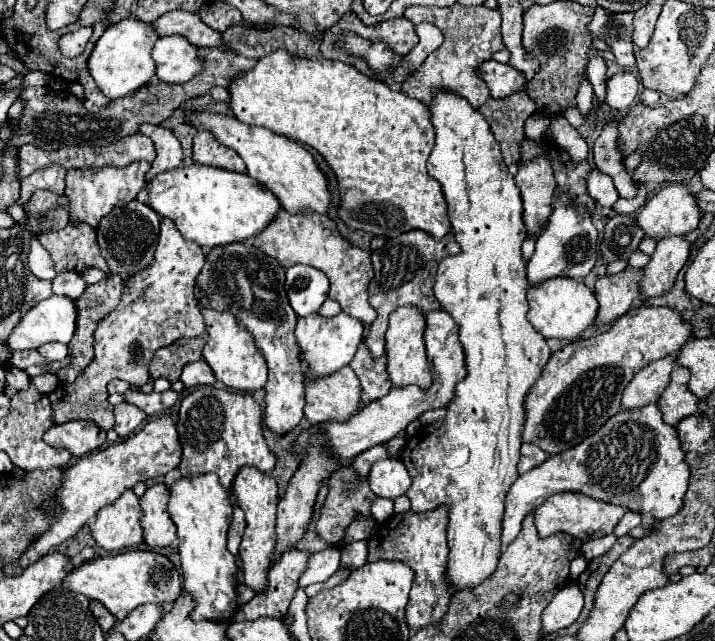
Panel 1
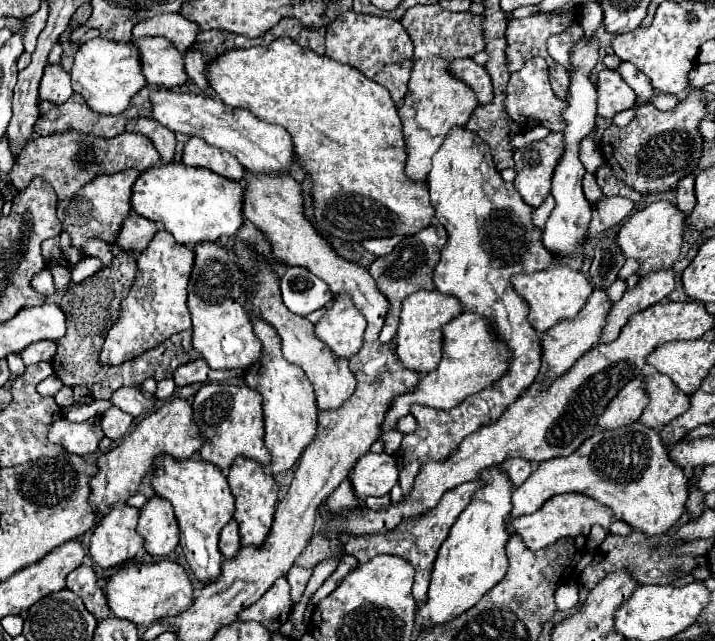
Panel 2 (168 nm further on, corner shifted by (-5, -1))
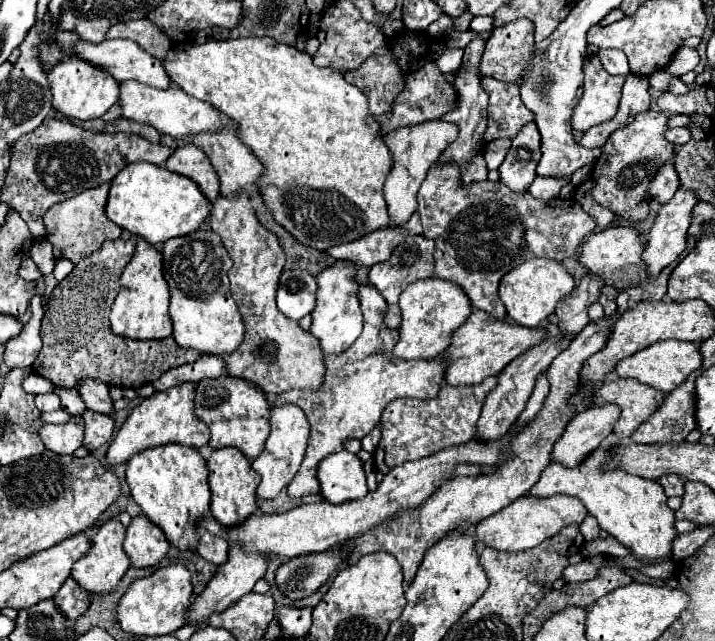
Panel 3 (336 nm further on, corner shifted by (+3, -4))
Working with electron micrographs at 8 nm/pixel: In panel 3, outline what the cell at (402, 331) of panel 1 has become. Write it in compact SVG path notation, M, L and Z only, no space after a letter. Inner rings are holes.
M429 277L419 279L411 283L403 293L399 301L403 323L399 327L401 339L393 349L393 355L399 359L433 359L441 355L451 345L451 335L467 321L473 307L469 303L469 297L457 283Z

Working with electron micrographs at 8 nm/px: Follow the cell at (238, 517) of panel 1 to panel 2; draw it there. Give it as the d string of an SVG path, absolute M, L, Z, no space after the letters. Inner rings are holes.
M231 520L223 530L219 538L219 550L225 558L233 558L239 552L239 524Z

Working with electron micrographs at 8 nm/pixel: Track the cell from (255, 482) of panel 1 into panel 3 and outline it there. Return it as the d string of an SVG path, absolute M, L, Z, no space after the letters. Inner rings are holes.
M223 447L217 451L211 451L207 463L209 471L209 489L211 489L211 515L223 525L223 527L233 527L243 523L255 509L257 509L257 499L255 499L255 489L259 485L259 475L251 469L249 459L241 455L235 447Z

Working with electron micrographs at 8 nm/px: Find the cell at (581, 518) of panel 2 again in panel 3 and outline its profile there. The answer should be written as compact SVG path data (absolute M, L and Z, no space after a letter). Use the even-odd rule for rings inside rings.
M521 495L521 499L515 499L509 507L503 507L499 513L479 521L475 533L477 541L487 547L501 551L527 551L559 533L563 527L579 525L585 515L587 509L583 507L583 503L571 495L553 495L553 497Z

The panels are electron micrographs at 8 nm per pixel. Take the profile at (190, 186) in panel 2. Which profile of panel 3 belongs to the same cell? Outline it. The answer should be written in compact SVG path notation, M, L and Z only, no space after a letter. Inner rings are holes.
M129 163L129 167L123 167L111 181L105 205L105 215L113 223L133 235L143 237L151 245L197 231L209 217L209 211L209 201L191 179L173 175L165 167L151 163Z

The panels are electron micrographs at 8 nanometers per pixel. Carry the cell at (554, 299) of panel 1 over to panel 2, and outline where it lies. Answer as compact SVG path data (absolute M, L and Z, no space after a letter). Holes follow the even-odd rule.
M549 266L547 270L533 272L533 274L517 274L511 278L511 284L515 286L517 294L523 296L529 302L529 322L537 332L547 332L553 328L553 324L559 324L561 320L573 320L577 312L581 312L581 306L587 304L593 286L591 282L577 270L569 266Z

